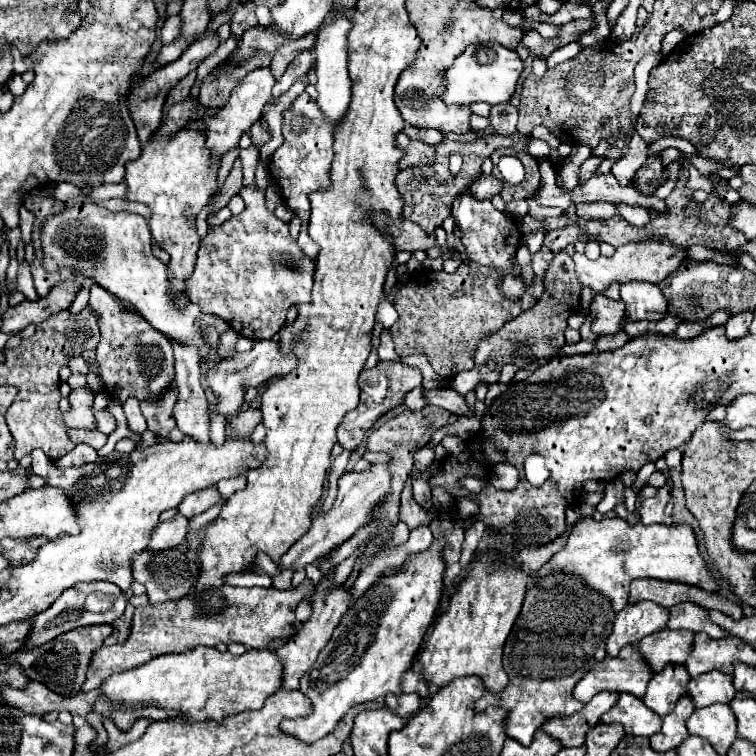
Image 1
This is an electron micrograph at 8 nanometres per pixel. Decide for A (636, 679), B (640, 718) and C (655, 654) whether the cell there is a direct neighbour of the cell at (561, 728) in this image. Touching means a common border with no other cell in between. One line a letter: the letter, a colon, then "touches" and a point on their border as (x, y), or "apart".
A: touches (599, 693)
B: touches (609, 709)
C: apart

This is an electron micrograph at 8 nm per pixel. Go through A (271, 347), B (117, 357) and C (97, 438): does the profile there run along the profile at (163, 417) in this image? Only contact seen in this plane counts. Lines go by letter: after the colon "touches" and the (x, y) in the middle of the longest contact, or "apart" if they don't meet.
A: apart
B: touches (159, 395)
C: apart

